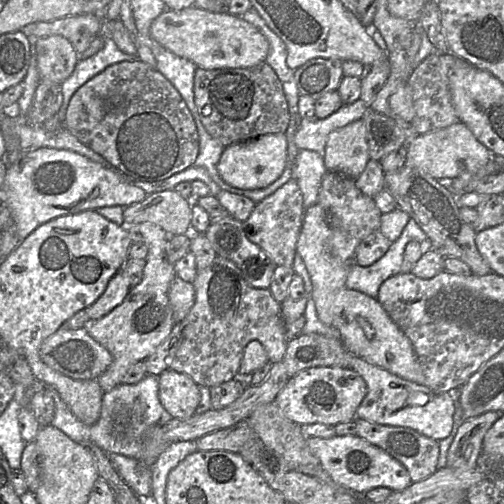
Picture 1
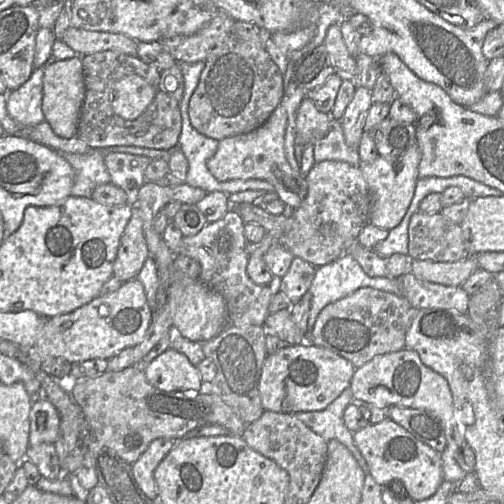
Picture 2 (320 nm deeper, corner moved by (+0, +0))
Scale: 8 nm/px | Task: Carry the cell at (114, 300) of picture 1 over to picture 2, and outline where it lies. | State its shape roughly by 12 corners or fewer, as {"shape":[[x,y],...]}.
{"shape":[[141,212],[132,215],[120,238],[113,276],[136,279],[149,256]]}

